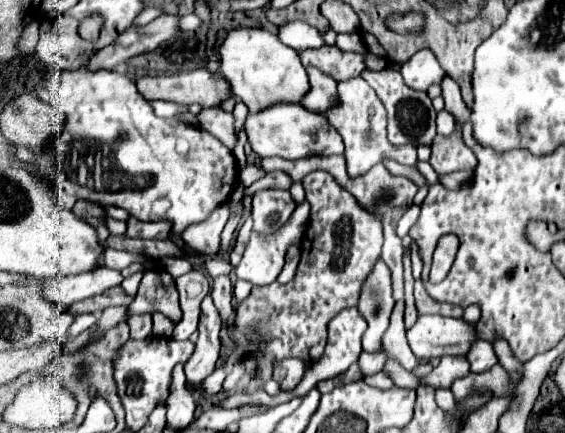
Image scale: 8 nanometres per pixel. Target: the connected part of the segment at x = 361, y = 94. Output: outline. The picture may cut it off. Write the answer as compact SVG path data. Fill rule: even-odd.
M351 78L339 84L339 94L341 94L341 106L337 110L331 110L325 114L329 122L337 128L341 134L345 145L345 160L347 160L347 174L355 178L365 174L367 170L389 158L402 165L415 167L417 162L417 149L414 144L406 144L400 147L390 144L387 140L387 110L377 98L375 90L361 78ZM367 120L367 122L365 122ZM359 170L359 172L357 172Z

